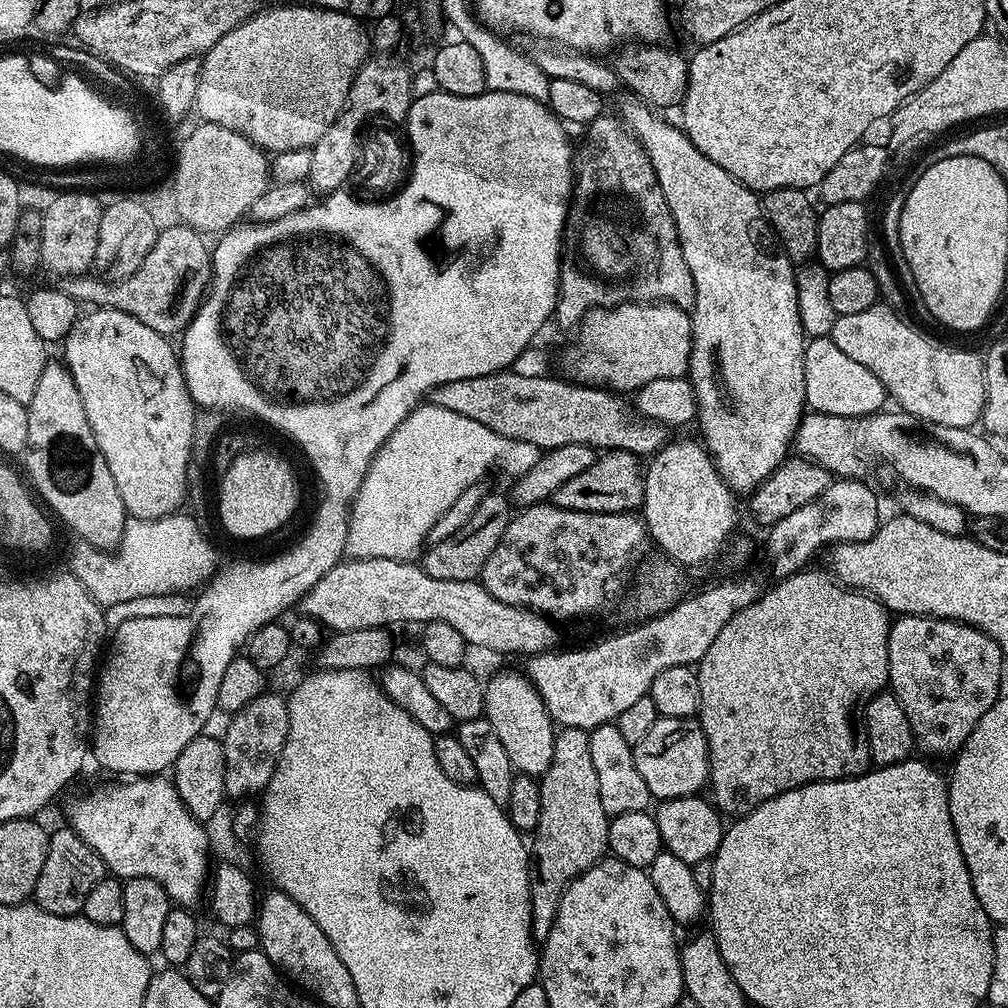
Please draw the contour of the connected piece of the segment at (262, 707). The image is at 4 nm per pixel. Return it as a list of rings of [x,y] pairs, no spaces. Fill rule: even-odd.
[[[262,694],[247,705],[239,712],[231,717],[232,720],[228,724],[228,729],[222,735],[222,743],[224,745],[224,753],[226,754],[226,793],[229,797],[244,796],[240,798],[248,798],[251,792],[267,789],[268,783],[272,780],[274,770],[280,761],[282,754],[282,746],[286,742],[286,734],[290,730],[290,714],[288,713],[288,701],[282,695],[268,696]]]

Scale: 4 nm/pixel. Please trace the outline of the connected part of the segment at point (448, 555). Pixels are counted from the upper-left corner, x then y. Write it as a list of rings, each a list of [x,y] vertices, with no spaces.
[[[489,491],[482,498],[482,502],[478,502],[478,510],[474,510],[474,514],[466,521],[466,526],[458,530],[458,534],[450,534],[450,538],[431,545],[423,553],[425,556],[424,560],[422,559],[422,567],[426,574],[430,574],[430,578],[443,580],[477,579],[486,566],[486,558],[494,554],[494,546],[502,542],[502,534],[506,534],[506,526],[512,521],[514,508],[510,500],[509,504],[502,493]]]

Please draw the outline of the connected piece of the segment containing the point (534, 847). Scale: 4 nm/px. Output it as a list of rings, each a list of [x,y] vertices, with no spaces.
[[[560,728],[554,742],[552,764],[540,780],[542,814],[530,840],[530,906],[532,935],[543,942],[554,926],[558,904],[564,891],[608,852],[608,812],[598,794],[598,773],[590,758],[588,732]]]

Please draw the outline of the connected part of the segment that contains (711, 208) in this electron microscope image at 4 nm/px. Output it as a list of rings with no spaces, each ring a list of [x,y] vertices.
[[[628,94],[620,104],[619,119],[625,128],[636,137],[636,141],[646,150],[650,158],[650,166],[658,178],[658,186],[662,190],[662,198],[666,198],[666,206],[670,206],[672,220],[676,223],[676,233],[682,246],[682,254],[686,258],[686,266],[694,278],[694,290],[696,291],[696,301],[690,309],[692,318],[692,357],[689,360],[690,381],[693,390],[696,392],[696,407],[698,409],[698,423],[700,422],[700,432],[704,435],[703,441],[707,444],[708,455],[712,457],[716,469],[720,472],[720,477],[728,483],[729,488],[737,494],[751,494],[756,491],[756,487],[772,473],[779,464],[784,463],[793,447],[796,431],[800,425],[800,419],[806,414],[804,403],[804,371],[802,370],[802,358],[804,357],[804,345],[806,337],[802,330],[802,324],[798,318],[798,300],[796,298],[796,274],[793,261],[789,260],[782,251],[775,232],[768,224],[768,219],[764,217],[762,200],[752,189],[747,188],[742,182],[735,180],[718,162],[710,162],[694,142],[684,133],[683,127],[671,124],[668,120],[663,120],[663,115],[657,114],[649,105],[645,104],[640,97]]]

